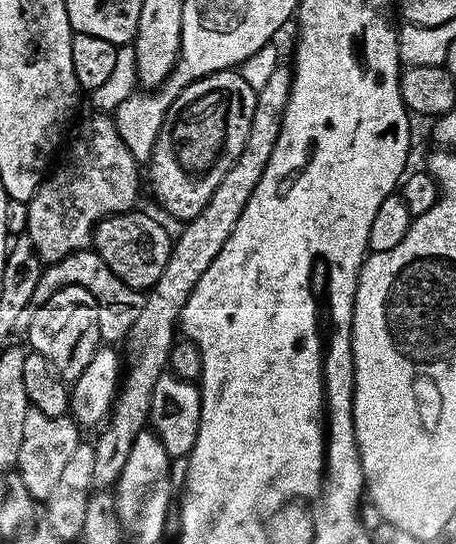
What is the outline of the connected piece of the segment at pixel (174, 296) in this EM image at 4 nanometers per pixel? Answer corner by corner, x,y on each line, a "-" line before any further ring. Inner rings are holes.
280,64
276,72
264,83
256,96
256,112
252,112
252,128
248,128
248,140
244,144
244,152
236,156
232,168
220,184
216,184
216,192
204,204
202,211
185,223
186,226
173,239
168,256
168,264
164,264
164,272
160,272
160,280
151,286
146,294
146,303
136,316
136,324
132,324
130,333
124,339
124,373
120,378
118,393
114,396
114,404
97,431
98,439
92,445
96,464
92,464
92,480
95,487
110,488
117,483
120,472
124,472
124,463
128,460
128,452
132,452
132,440
141,430
147,429
152,408
152,392
156,388
156,380
167,373
170,361
170,349
176,341
176,331
180,326
182,309
192,296
192,288
200,284
200,276
208,272
212,260
220,256
220,248
224,248
224,240
232,236
232,228
236,228
236,220
240,220
240,212
248,204
248,196
260,184
260,176
264,176
264,168
268,168
268,160
272,160
272,148
276,148
276,140
280,137
280,128
284,128
284,112
288,108
288,96
294,79
293,69
289,65

